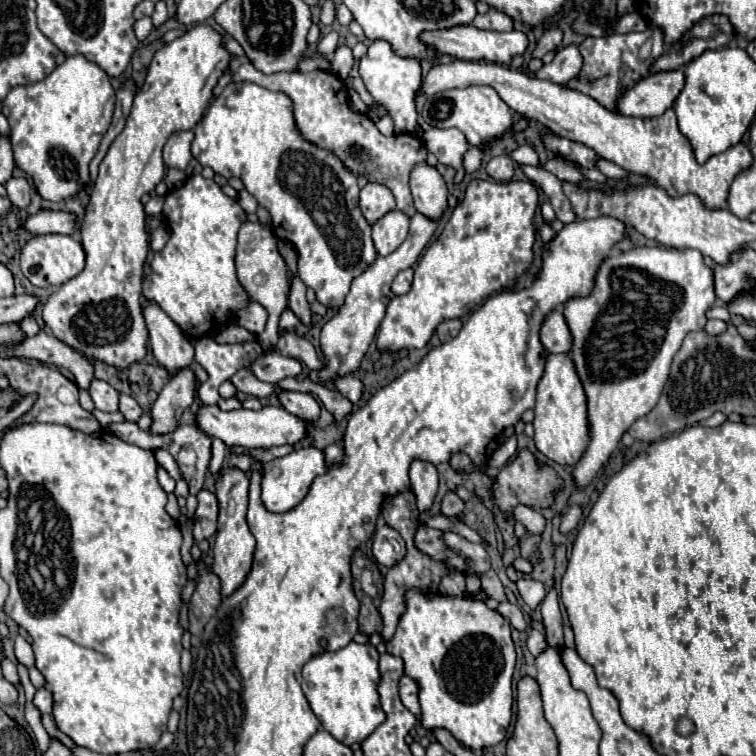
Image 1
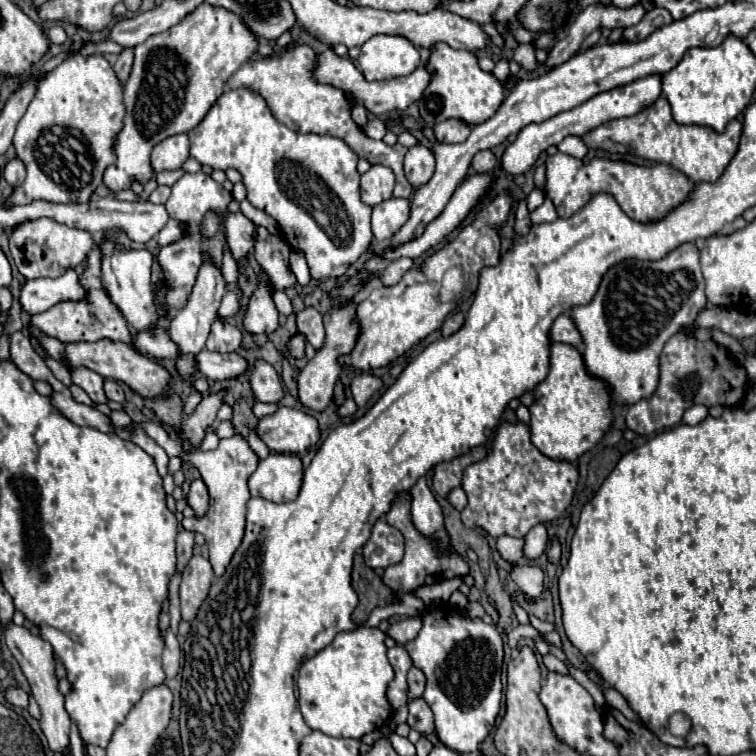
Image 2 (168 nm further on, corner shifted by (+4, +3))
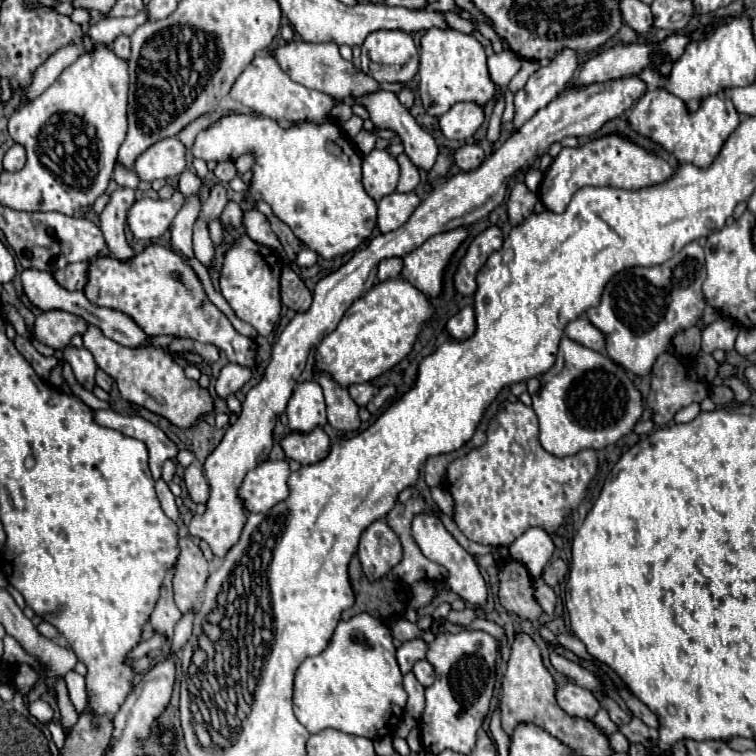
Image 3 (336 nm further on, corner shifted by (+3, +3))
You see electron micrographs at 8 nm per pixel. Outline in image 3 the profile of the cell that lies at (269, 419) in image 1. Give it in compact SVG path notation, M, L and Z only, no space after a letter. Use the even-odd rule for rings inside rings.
M321 427L313 429L307 435L287 433L283 437L281 445L283 445L285 455L289 459L295 459L301 465L313 465L313 463L325 459L327 453L329 453L329 447L331 447L329 437Z

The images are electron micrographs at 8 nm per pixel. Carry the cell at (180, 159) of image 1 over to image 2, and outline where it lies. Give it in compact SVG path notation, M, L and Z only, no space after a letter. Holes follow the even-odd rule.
M172 135L164 141L160 141L154 151L152 151L152 167L154 171L164 171L164 169L180 169L184 161L188 159L188 135Z

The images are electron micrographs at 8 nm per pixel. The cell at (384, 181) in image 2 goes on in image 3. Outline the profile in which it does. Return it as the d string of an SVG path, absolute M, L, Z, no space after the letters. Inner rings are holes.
M373 149L363 157L363 185L365 191L375 199L393 193L399 181L399 165L387 149Z

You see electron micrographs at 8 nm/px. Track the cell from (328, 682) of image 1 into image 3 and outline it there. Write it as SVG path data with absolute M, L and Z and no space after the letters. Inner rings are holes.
M359 613L349 621L339 621L327 649L315 657L305 659L295 673L295 695L293 695L293 711L299 723L309 733L319 733L323 729L339 729L343 733L361 735L367 739L385 737L395 733L407 703L407 693L403 689L401 671L395 659L395 645L391 637L391 629L383 625L377 617L369 613Z

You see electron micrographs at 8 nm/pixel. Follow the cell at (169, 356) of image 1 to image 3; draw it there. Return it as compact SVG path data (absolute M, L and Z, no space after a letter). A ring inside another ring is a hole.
M117 189L109 195L109 203L105 205L101 219L101 231L105 235L109 255L111 257L133 257L133 249L125 241L125 217L129 207L135 203L135 191L133 189Z

